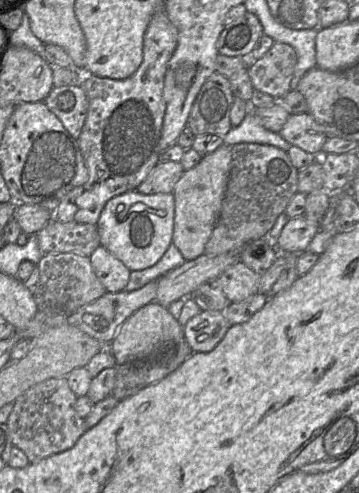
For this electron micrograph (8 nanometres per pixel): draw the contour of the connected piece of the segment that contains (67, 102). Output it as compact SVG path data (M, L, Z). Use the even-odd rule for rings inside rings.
M72 85L53 87L44 103L66 130L78 139L88 112L88 99L83 88Z

